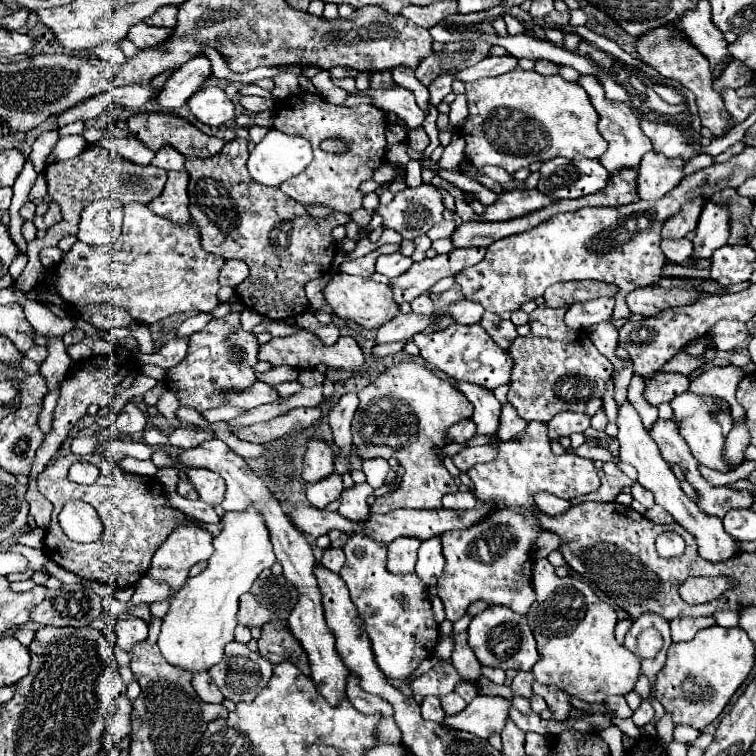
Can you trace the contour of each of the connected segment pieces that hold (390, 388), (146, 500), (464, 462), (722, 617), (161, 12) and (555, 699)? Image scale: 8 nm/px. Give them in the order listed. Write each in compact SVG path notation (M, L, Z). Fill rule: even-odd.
M399 362L385 368L375 382L365 386L359 396L359 408L351 422L353 444L363 460L397 458L405 468L399 490L375 498L373 514L385 514L397 508L441 508L441 498L457 492L455 478L441 462L445 430L465 418L471 418L471 402L447 380L441 380L419 362Z
M69 454L69 456L57 458L43 472L37 474L37 488L53 504L51 524L45 530L45 540L43 540L47 558L53 560L55 564L59 564L61 568L85 578L85 580L105 582L111 588L125 588L125 586L133 586L135 582L139 582L147 574L155 550L167 540L167 536L177 526L195 524L199 528L209 530L213 536L217 536L223 530L221 522L207 524L207 522L189 518L187 514L169 506L167 498L165 498L163 484L157 478L129 474L129 472L121 470L115 462L101 458L101 456ZM73 462L95 464L99 468L97 482L91 484L91 486L81 486L81 484L71 482L67 478L67 472L69 472L69 466ZM71 500L83 500L83 502L87 502L95 508L95 512L97 512L97 516L101 518L101 524L103 524L103 534L101 534L99 540L89 542L89 544L81 544L81 542L69 540L63 534L59 520L57 520L57 514Z
M475 446L475 448L463 448L461 452L453 454L451 458L453 458L453 464L461 470L461 476L463 476L475 464L495 460L495 454L497 454L497 448L491 448L491 446Z
M721 610L721 612L715 612L715 622L721 626L725 626L725 628L731 628L731 626L737 626L739 624L739 614L737 612L725 612L725 610Z
M163 6L149 18L146 18L144 22L150 26L173 28L175 26L175 16L177 16L175 6Z
M534 680L532 684L534 694L543 697L543 700L547 702L549 710L551 710L551 720L557 720L557 722L563 722L569 718L569 712L571 712L571 700L565 692L561 692L559 688L555 686L548 686L539 684Z

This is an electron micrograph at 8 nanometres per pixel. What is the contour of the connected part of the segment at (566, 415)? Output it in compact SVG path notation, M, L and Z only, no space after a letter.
M559 412L549 422L549 440L559 440L563 436L571 436L573 432L585 432L591 424L591 418L583 412Z

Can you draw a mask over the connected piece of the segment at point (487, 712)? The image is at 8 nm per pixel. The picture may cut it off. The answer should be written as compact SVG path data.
M481 696L467 704L465 710L453 716L445 716L441 726L461 732L471 732L477 738L487 740L491 734L501 734L509 718L511 702L499 696Z

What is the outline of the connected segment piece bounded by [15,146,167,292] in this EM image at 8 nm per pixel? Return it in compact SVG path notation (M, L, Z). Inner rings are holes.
M87 146L85 152L81 152L79 156L71 158L71 160L63 160L63 162L51 162L45 166L45 180L47 180L47 192L49 196L61 206L63 212L63 220L49 228L43 240L31 240L27 244L27 256L29 262L25 266L25 270L19 276L19 284L15 282L15 286L19 286L21 292L29 292L31 288L37 286L37 282L41 280L41 272L43 266L39 262L39 252L47 246L57 246L57 242L65 236L75 236L77 234L77 224L79 224L79 214L81 210L91 204L93 200L99 198L109 198L115 196L121 204L129 204L129 202L151 202L151 198L157 198L163 192L165 180L167 180L167 172L159 170L155 166L131 166L131 162L123 162L123 158L113 156L107 148L101 146Z

